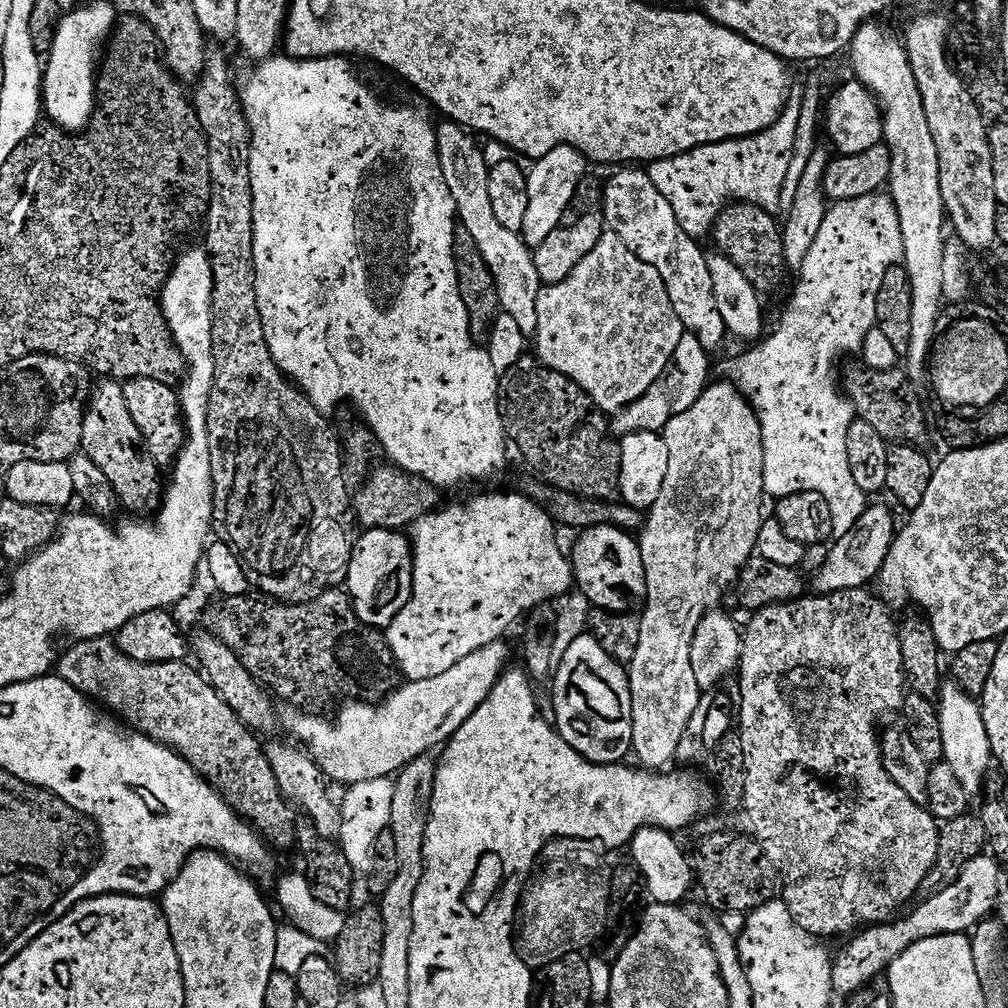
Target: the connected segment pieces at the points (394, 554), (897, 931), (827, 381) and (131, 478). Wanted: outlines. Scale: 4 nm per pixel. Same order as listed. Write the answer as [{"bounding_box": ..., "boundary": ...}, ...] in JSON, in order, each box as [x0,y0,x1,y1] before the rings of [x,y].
[{"bounding_box":[346,529,412,630],"boundary":[[[370,529],[359,533],[348,567],[346,591],[368,628],[387,630],[412,597],[412,546],[403,531]]]},{"bounding_box":[832,855,1002,998],"boundary":[[[991,855],[976,856],[965,865],[961,876],[952,885],[947,885],[922,899],[924,901],[917,906],[912,916],[906,917],[905,920],[882,922],[853,935],[849,939],[853,940],[840,953],[835,953],[832,962],[833,993],[837,997],[847,998],[860,989],[867,988],[877,978],[883,977],[888,967],[919,940],[931,936],[959,936],[971,933],[980,921],[989,919],[997,907],[1002,883],[1000,871],[1001,865]]]},{"bounding_box":[714,195,904,538],"boundary":[[[891,195],[863,196],[843,201],[842,206],[829,207],[822,230],[818,230],[810,254],[802,261],[801,268],[804,269],[796,288],[796,304],[781,314],[780,329],[773,336],[765,335],[749,356],[740,354],[717,361],[714,366],[715,375],[721,381],[737,386],[756,384],[752,396],[750,392],[750,403],[764,431],[765,493],[772,498],[799,492],[822,494],[826,506],[830,506],[832,535],[836,538],[852,532],[858,518],[862,518],[870,506],[869,495],[854,482],[854,474],[850,474],[846,438],[854,419],[854,405],[842,394],[841,381],[840,384],[836,381],[836,363],[843,356],[856,356],[862,352],[866,334],[876,327],[876,293],[882,286],[882,278],[886,278],[886,270],[897,267],[903,259],[904,239]]]},{"bounding_box":[80,378,166,514],"boundary":[[[107,378],[101,379],[99,381],[101,384],[91,389],[90,396],[91,399],[87,401],[86,411],[84,413],[84,421],[82,422],[82,442],[80,443],[83,455],[90,458],[90,462],[94,462],[94,466],[98,466],[98,470],[102,470],[102,474],[106,474],[106,478],[110,478],[110,486],[114,486],[116,491],[116,499],[121,505],[124,504],[132,512],[152,512],[151,514],[159,513],[162,507],[162,497],[166,491],[165,485],[162,483],[160,485],[160,474],[162,474],[162,468],[152,460],[149,456],[149,452],[144,442],[142,433],[139,432],[138,426],[134,424],[134,419],[130,416],[129,407],[126,406],[126,398],[123,397],[124,385],[119,380],[110,380]]]}]

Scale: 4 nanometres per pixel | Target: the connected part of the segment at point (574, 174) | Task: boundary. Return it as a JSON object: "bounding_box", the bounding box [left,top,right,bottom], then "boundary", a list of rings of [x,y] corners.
{"bounding_box":[523,144,590,250],"boundary":[[[563,144],[541,160],[535,161],[528,172],[528,193],[530,206],[526,206],[526,222],[524,223],[523,237],[525,244],[535,250],[554,234],[554,230],[565,223],[568,207],[574,198],[574,190],[578,190],[578,182],[589,171],[590,164],[585,156],[576,148]]]}

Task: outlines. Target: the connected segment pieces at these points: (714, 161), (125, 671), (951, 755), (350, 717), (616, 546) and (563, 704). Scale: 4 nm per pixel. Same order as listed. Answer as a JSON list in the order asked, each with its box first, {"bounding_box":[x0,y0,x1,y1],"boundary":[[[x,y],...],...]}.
[{"bounding_box":[648,90,803,240],"boundary":[[[798,90],[791,91],[778,122],[758,135],[724,140],[722,143],[703,144],[692,151],[672,156],[670,159],[653,161],[649,165],[648,176],[669,200],[678,224],[688,236],[697,240],[704,239],[707,233],[709,235],[715,229],[716,220],[731,202],[754,204],[769,210],[775,207],[776,191],[785,182],[787,159],[792,156],[797,124],[801,120],[802,102],[803,93]]]},{"bounding_box":[58,636,298,849],"boundary":[[[107,636],[77,640],[71,646],[73,648],[65,656],[63,653],[59,657],[58,675],[70,682],[74,690],[78,690],[93,702],[99,702],[127,727],[135,728],[143,736],[148,736],[154,742],[165,744],[170,751],[177,752],[234,809],[236,815],[241,816],[247,824],[252,825],[254,831],[263,836],[269,849],[297,847],[298,816],[293,805],[284,799],[265,749],[262,744],[260,748],[256,741],[259,739],[240,721],[238,714],[212,689],[212,685],[195,667],[187,668],[187,663],[184,662],[134,662],[134,658],[126,658],[126,654],[120,652],[115,639]]]},{"bounding_box":[938,682,994,798],"boundary":[[[948,682],[938,693],[938,711],[942,726],[943,763],[951,766],[954,774],[958,774],[958,782],[962,782],[969,798],[979,797],[994,764],[981,705],[973,697],[967,696],[955,682]]]},{"bounding_box":[282,639,509,786],"boundary":[[[503,639],[495,640],[490,646],[462,658],[458,666],[450,666],[438,678],[404,682],[393,696],[385,695],[377,704],[345,703],[348,705],[337,714],[336,720],[323,720],[312,716],[316,714],[288,706],[282,712],[282,728],[284,724],[290,735],[301,740],[299,743],[329,781],[359,786],[371,780],[395,777],[410,762],[429,755],[431,748],[439,749],[447,744],[462,722],[486,702],[509,667],[508,648],[504,643]]]},{"bounding_box":[570,524,648,613],"boundary":[[[598,524],[594,528],[585,528],[577,536],[580,537],[577,538],[572,552],[570,548],[572,570],[579,591],[583,592],[591,607],[601,612],[635,613],[648,598],[646,570],[642,566],[642,554],[637,537],[629,534],[625,529],[610,524]]]},{"bounding_box":[551,634,632,764],"boundary":[[[585,634],[574,639],[570,650],[551,681],[552,708],[556,711],[554,727],[565,742],[591,764],[618,764],[627,761],[632,752],[632,691],[628,681],[628,668],[620,664],[597,642],[596,637]]]}]

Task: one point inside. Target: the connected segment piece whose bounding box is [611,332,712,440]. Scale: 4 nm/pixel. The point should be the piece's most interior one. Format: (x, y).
(686, 378)

